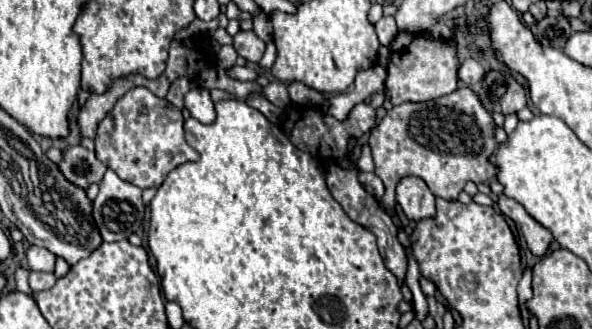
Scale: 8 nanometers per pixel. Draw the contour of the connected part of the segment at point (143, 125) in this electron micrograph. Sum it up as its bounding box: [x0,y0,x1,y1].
[96,87,200,187]

